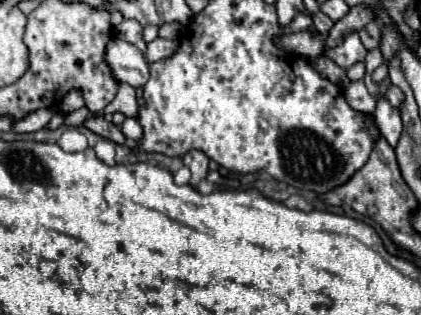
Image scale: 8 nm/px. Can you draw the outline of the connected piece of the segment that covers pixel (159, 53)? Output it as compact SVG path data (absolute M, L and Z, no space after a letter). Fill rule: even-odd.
M157 38L157 40L147 44L147 60L157 62L161 58L169 58L169 56L173 56L177 52L177 46L179 46L179 40Z

